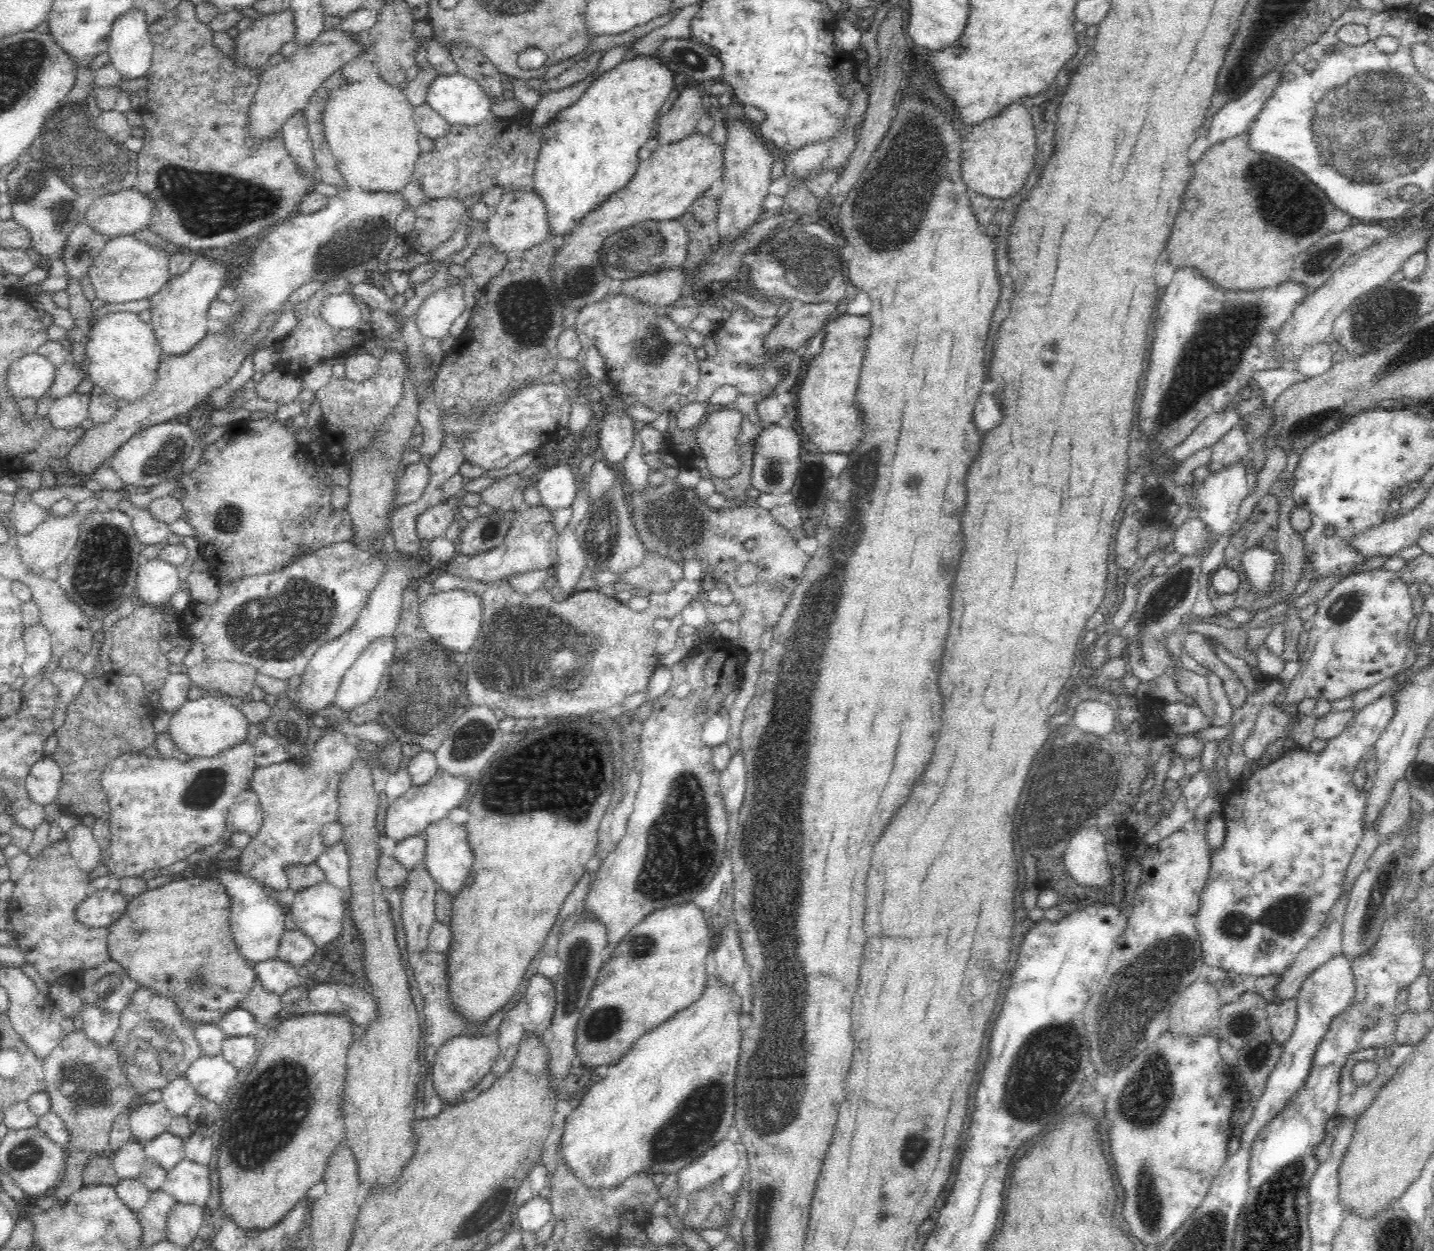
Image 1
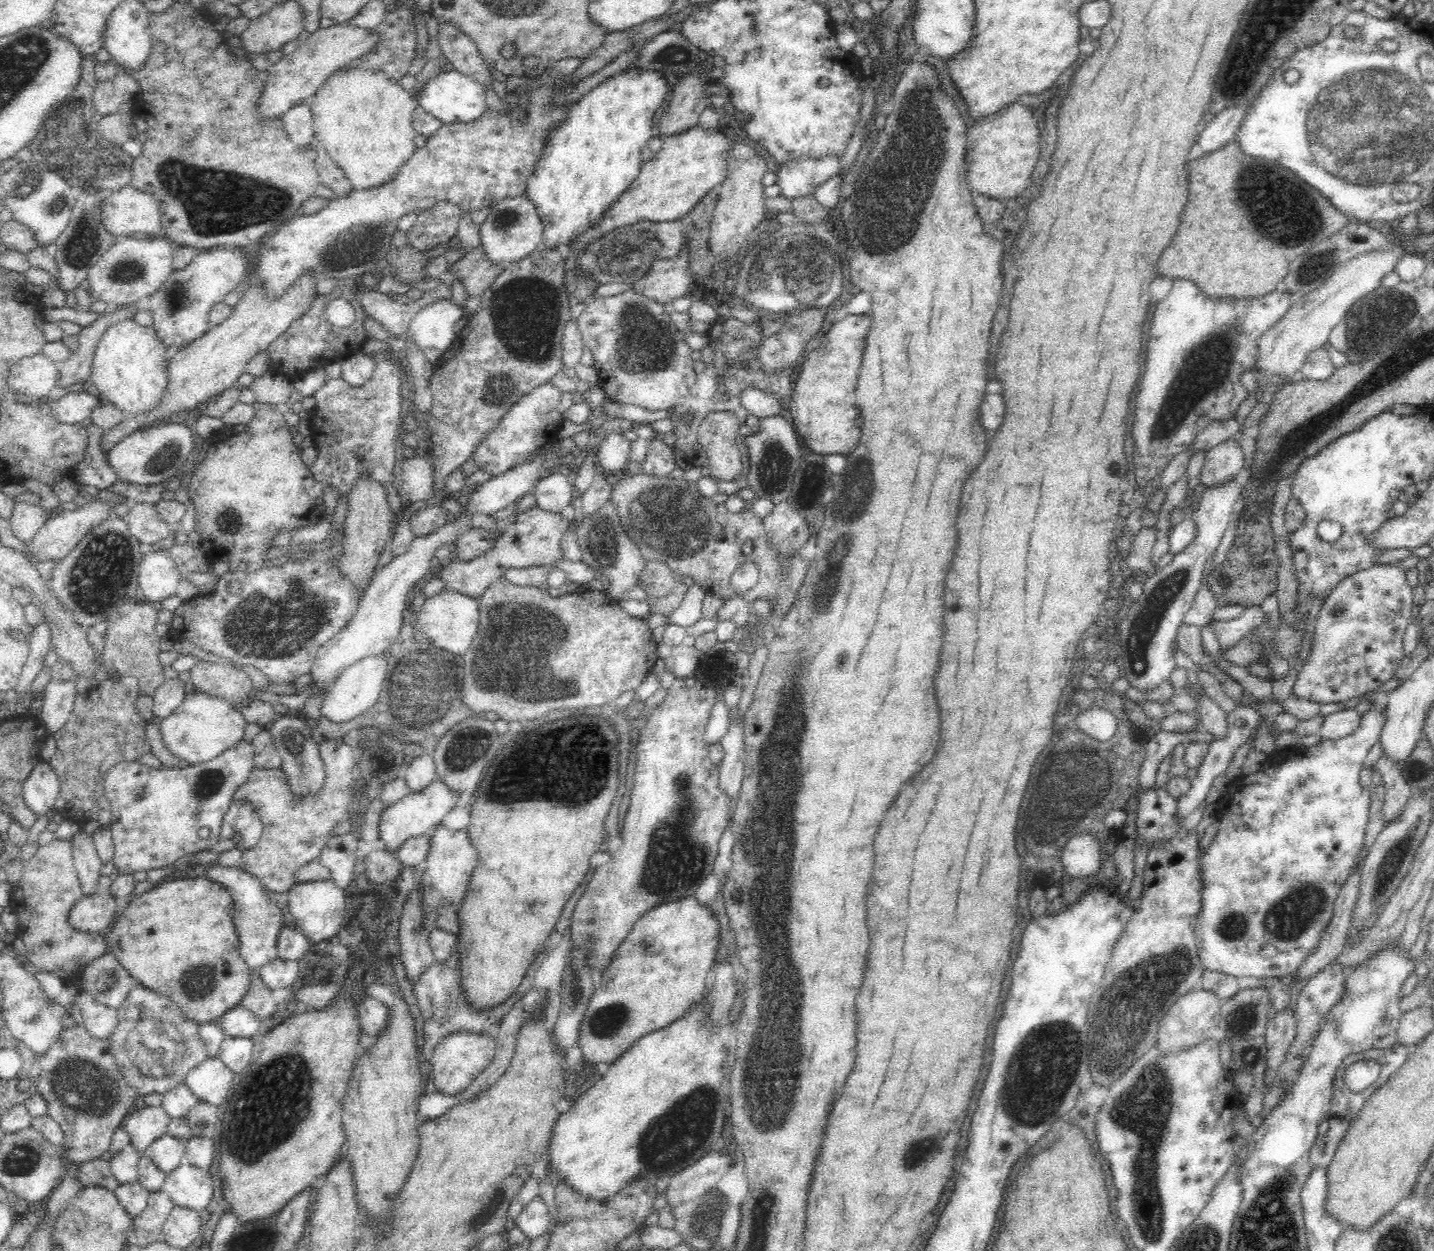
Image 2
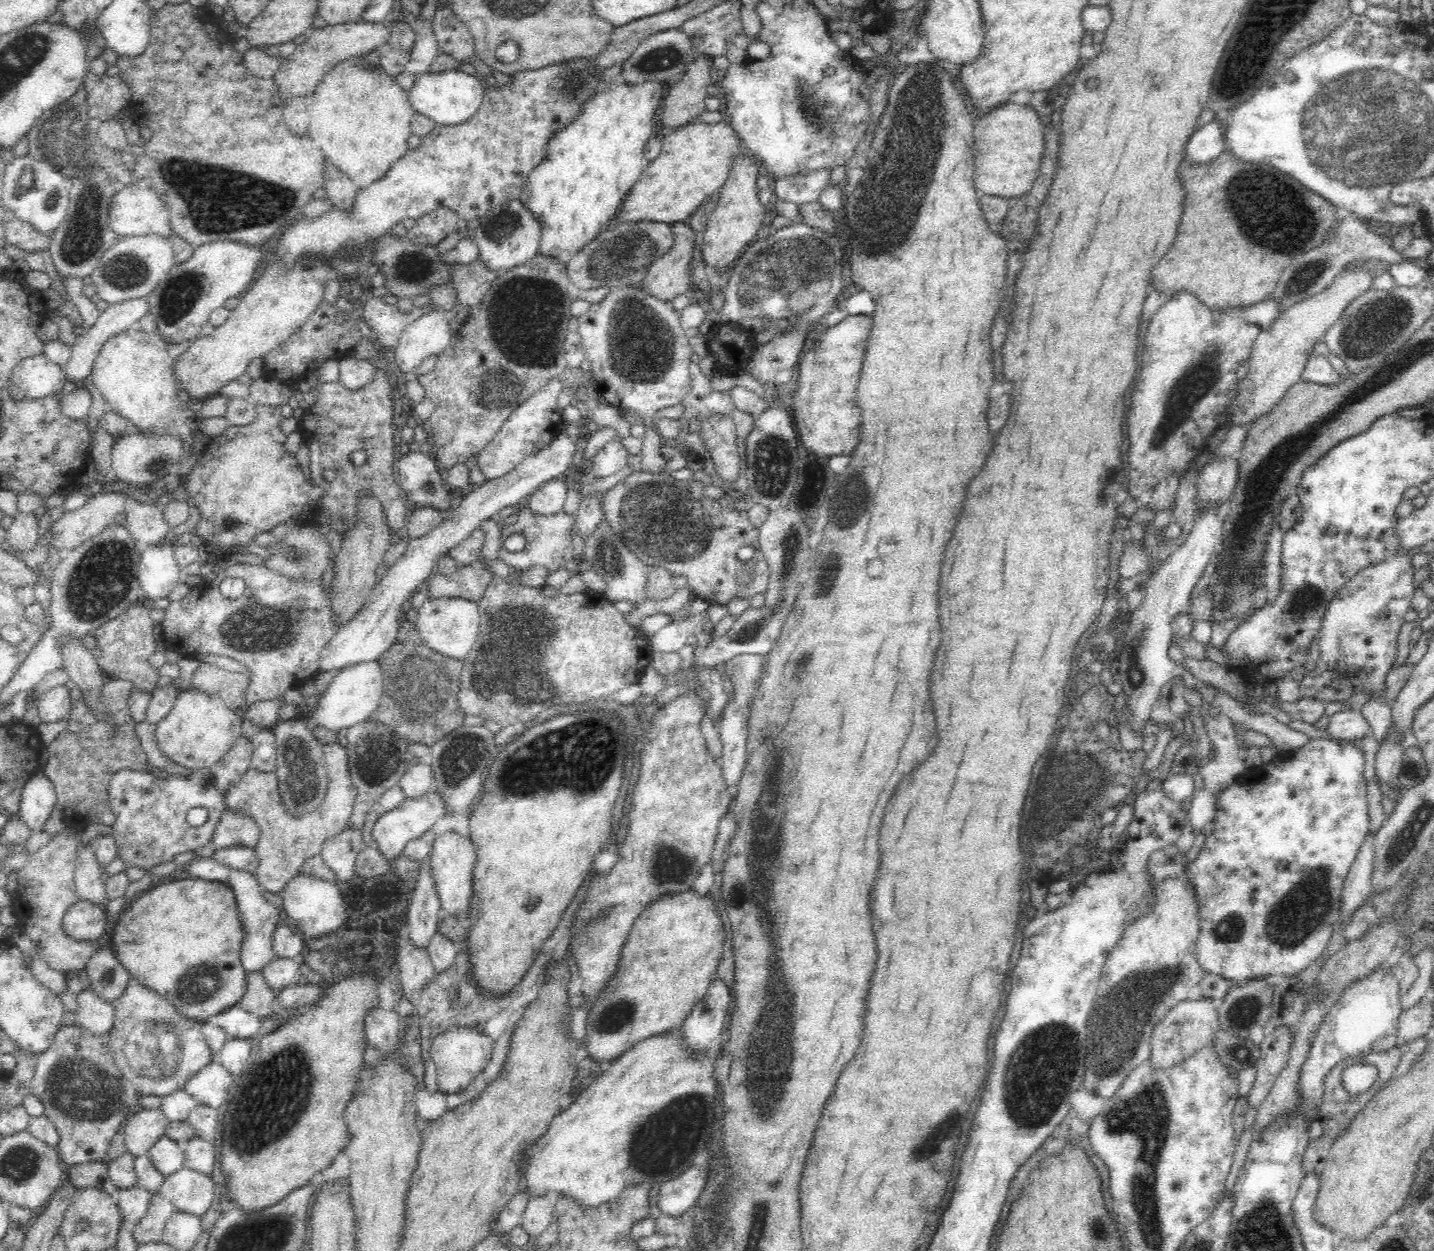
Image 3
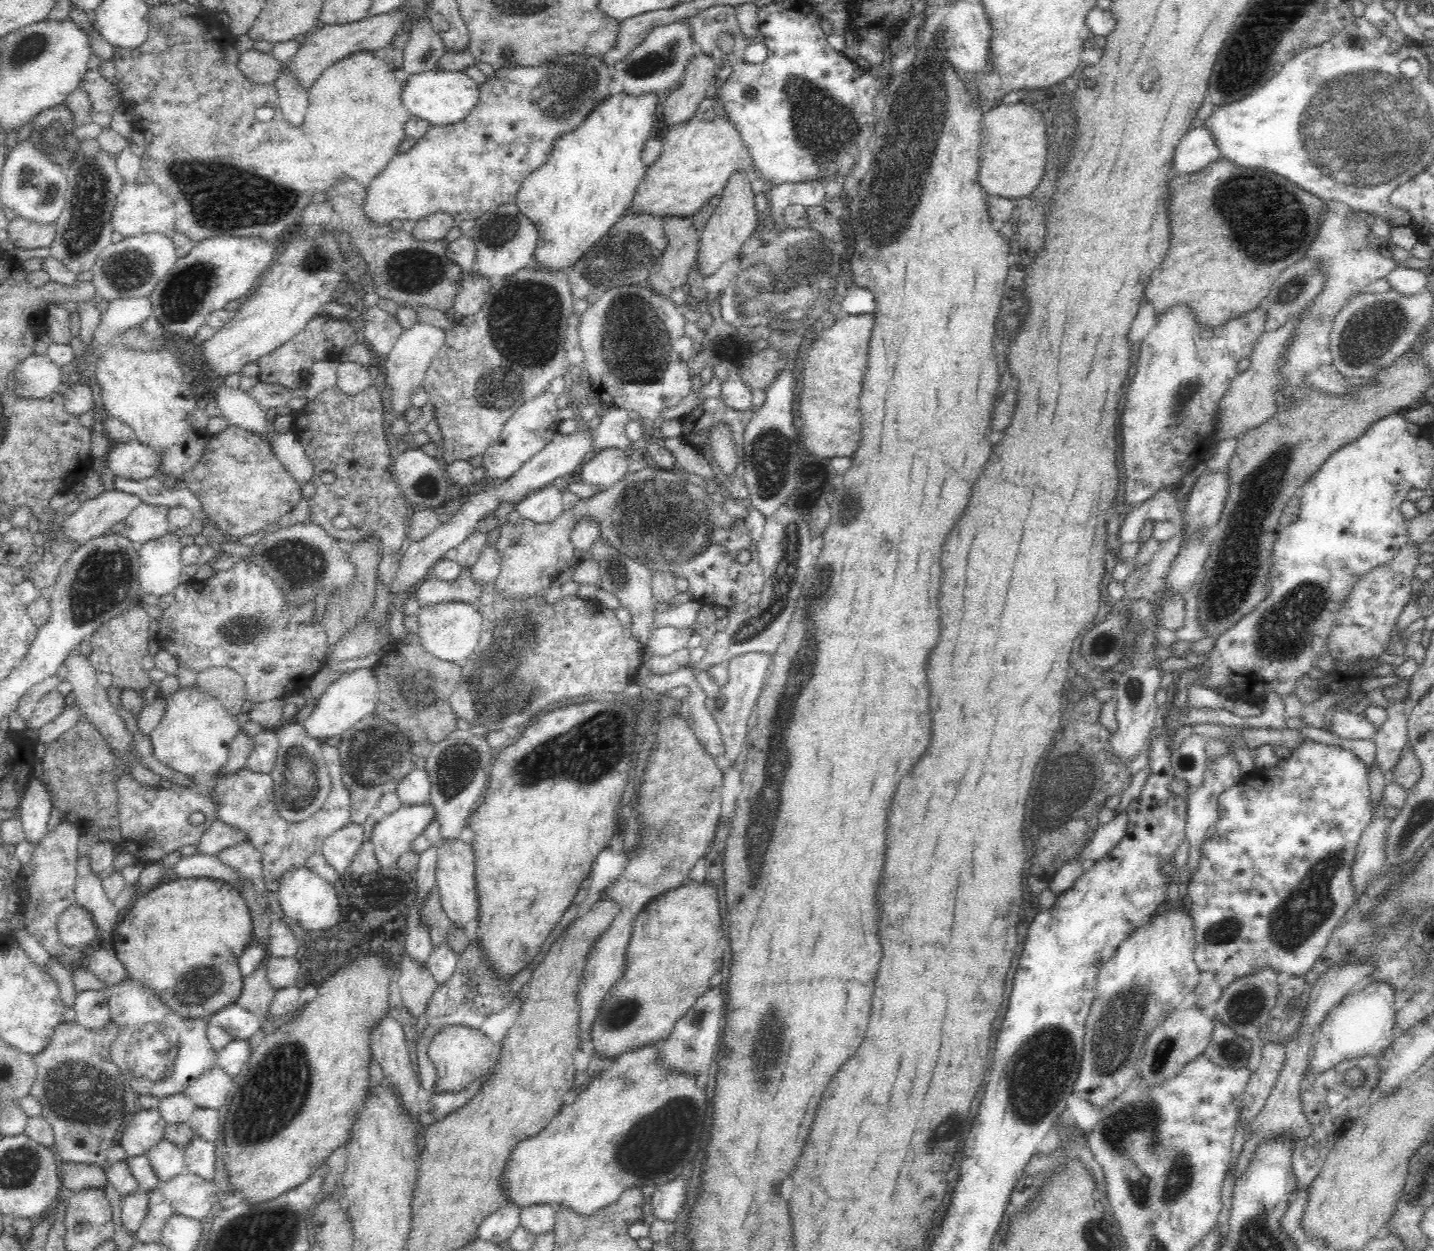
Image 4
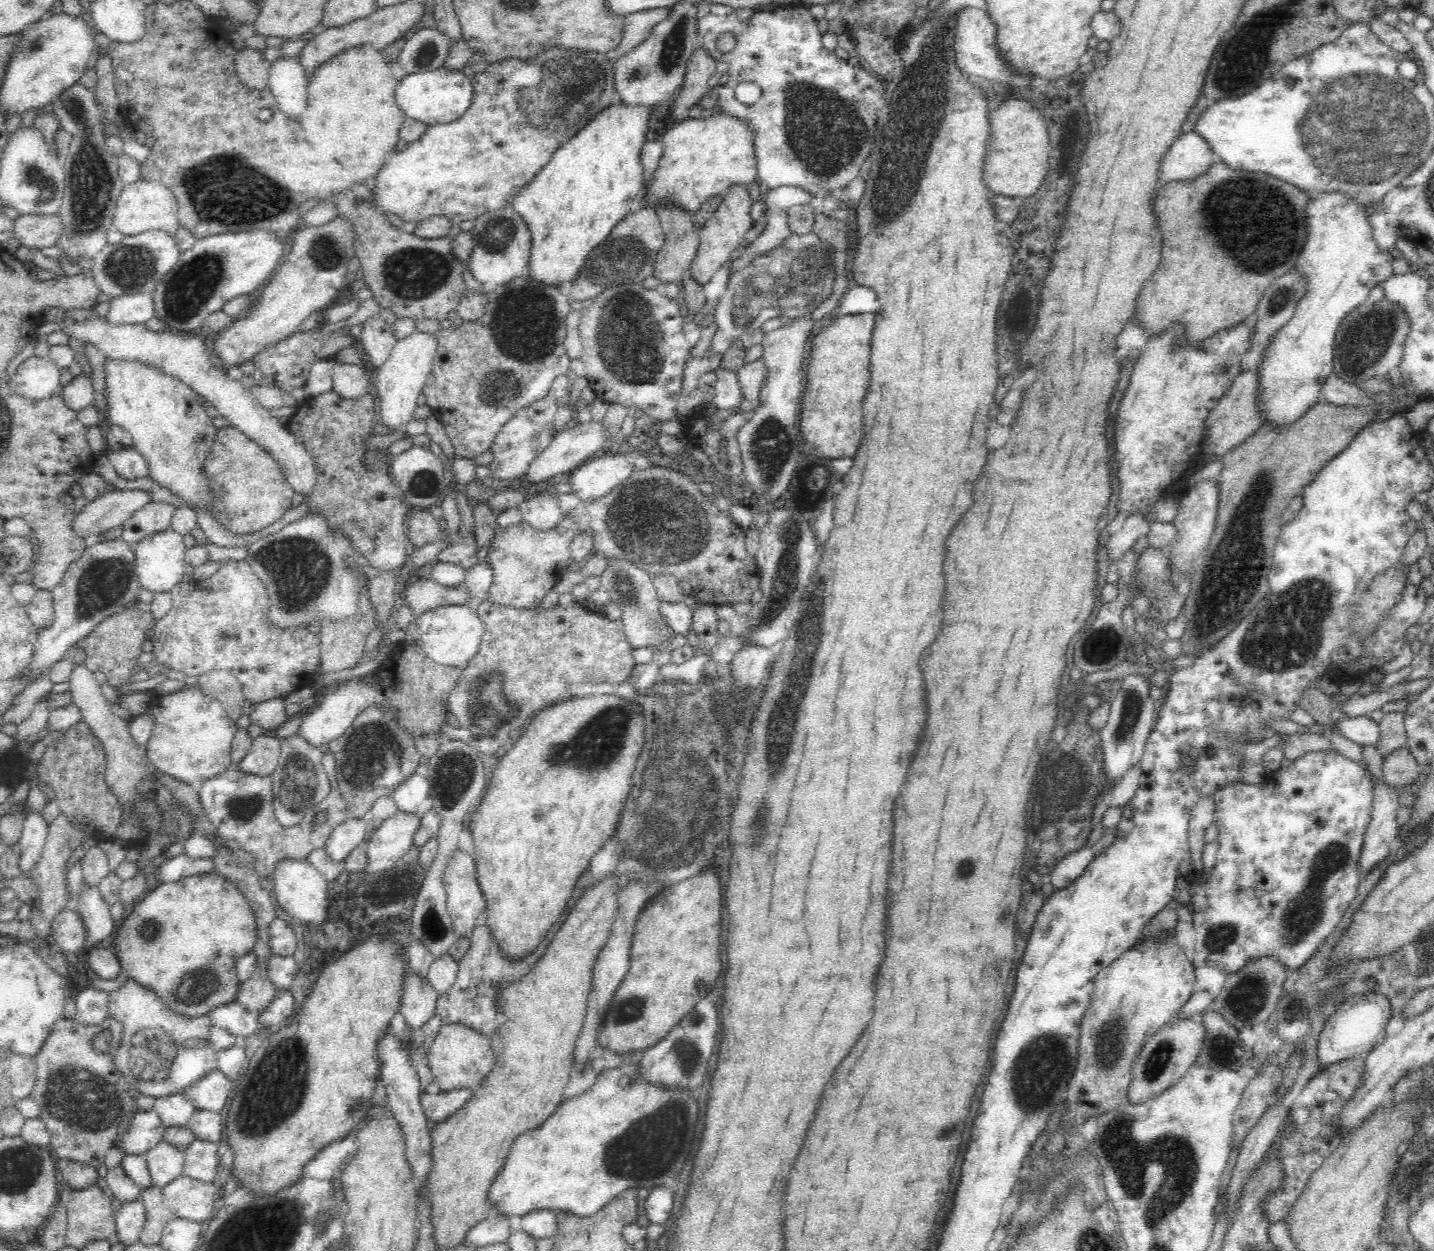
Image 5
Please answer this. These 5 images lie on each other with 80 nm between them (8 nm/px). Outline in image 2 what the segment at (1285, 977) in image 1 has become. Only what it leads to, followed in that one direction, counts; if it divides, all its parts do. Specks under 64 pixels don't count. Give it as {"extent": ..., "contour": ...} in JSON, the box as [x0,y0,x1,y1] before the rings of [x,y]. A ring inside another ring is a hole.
{"extent":[1291,870,1359,983],"contour":[[[1359,870],[1350,874],[1347,882],[1340,889],[1334,903],[1334,912],[1318,944],[1302,959],[1291,978],[1304,983],[1311,976],[1317,975],[1327,964],[1336,961],[1347,942],[1347,930],[1350,926],[1352,907],[1358,894]]]}

